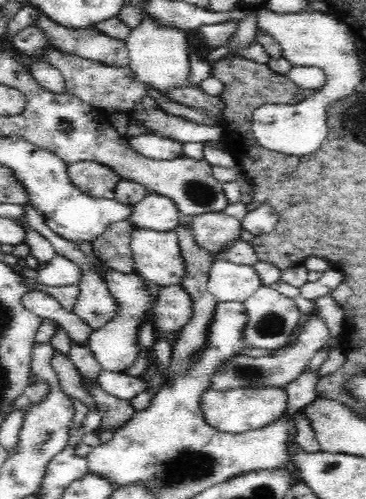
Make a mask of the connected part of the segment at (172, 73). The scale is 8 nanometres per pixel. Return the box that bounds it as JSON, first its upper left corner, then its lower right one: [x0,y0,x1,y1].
[126,16,189,94]

